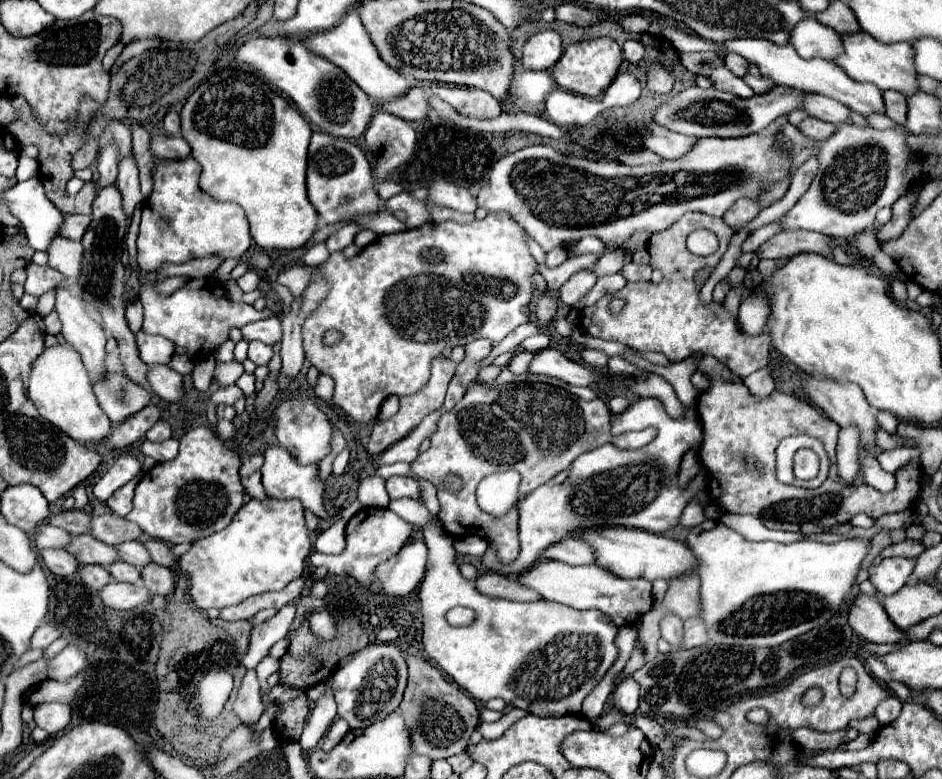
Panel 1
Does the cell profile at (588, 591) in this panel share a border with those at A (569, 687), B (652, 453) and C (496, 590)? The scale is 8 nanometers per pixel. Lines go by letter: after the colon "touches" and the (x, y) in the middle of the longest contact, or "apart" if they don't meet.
A: touches (583, 609)
B: touches (528, 567)
C: touches (529, 588)

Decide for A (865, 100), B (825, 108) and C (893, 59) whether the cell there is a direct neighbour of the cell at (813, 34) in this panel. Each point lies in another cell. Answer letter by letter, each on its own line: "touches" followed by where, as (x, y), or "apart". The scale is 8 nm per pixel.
A: touches (810, 57)
B: apart
C: touches (842, 48)

